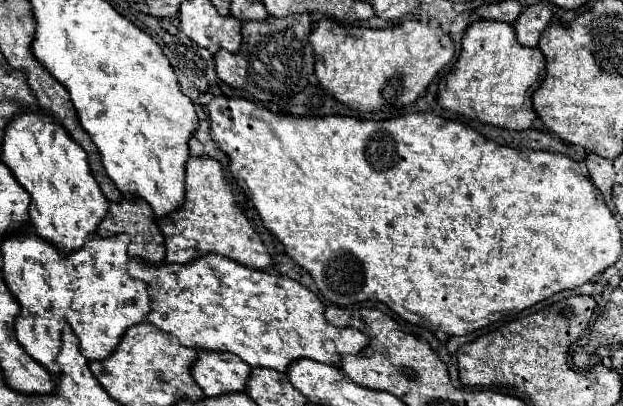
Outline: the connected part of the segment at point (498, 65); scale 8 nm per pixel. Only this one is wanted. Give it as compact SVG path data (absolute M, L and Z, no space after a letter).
M477 20L465 36L453 72L439 92L439 106L507 130L527 130L537 118L531 96L545 78L545 56L539 48L523 48L517 42L513 24Z

